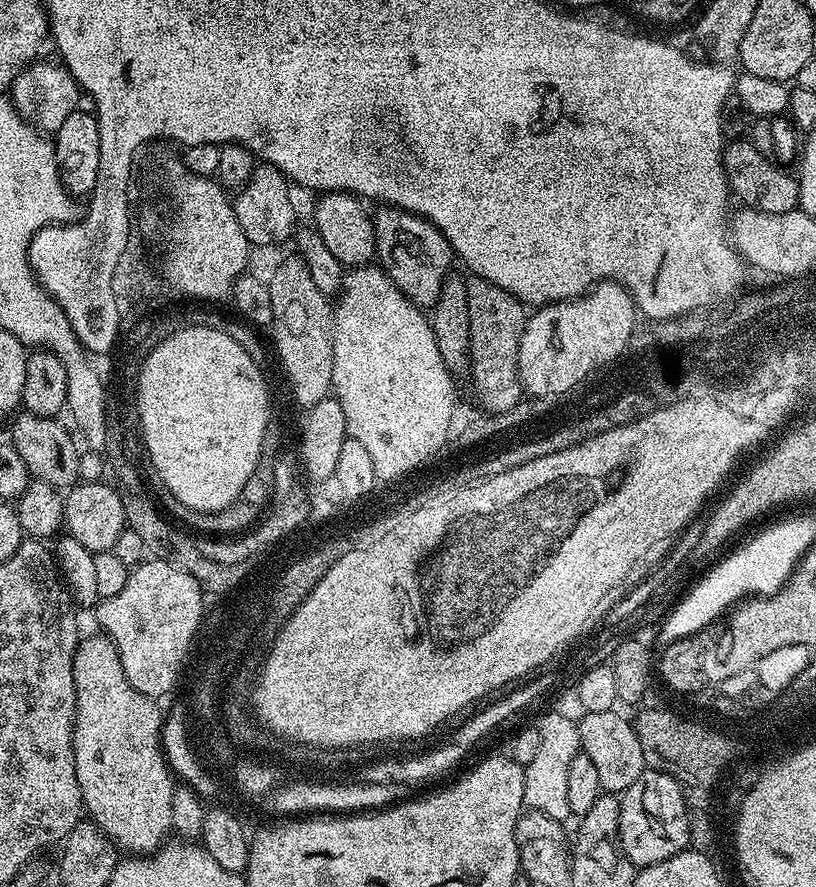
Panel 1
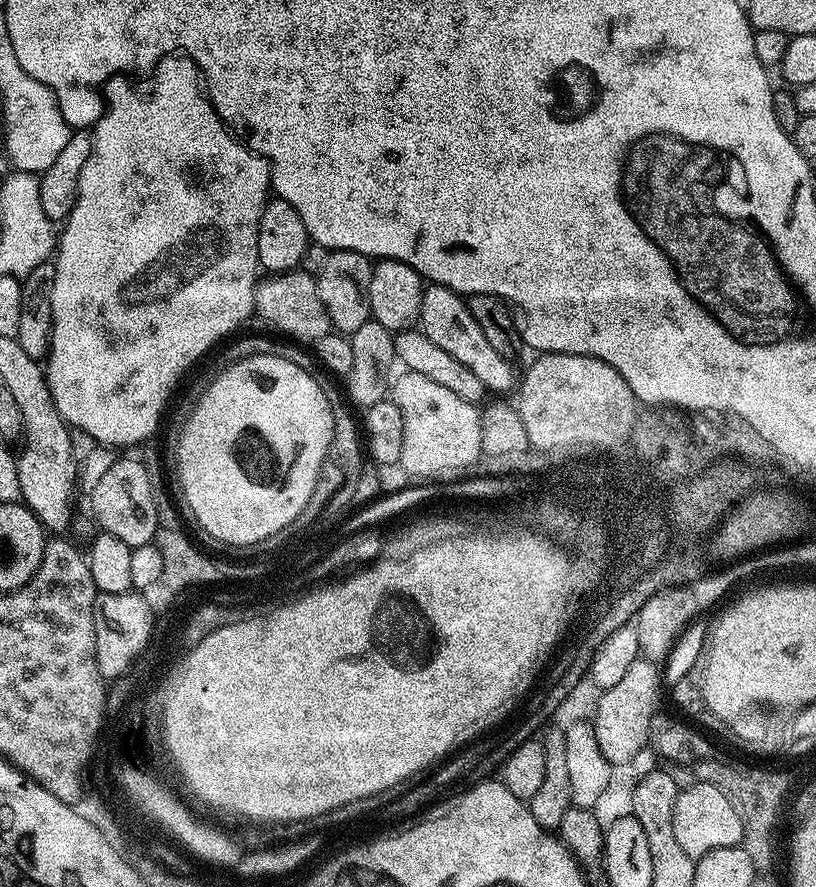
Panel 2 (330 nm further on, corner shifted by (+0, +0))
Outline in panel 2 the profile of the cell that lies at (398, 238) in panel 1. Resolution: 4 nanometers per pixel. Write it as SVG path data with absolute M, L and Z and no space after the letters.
M428 284L422 294L418 328L426 338L430 338L430 342L434 342L434 346L446 350L446 354L451 354L457 362L462 362L462 366L468 367L489 393L508 392L511 388L513 391L517 387L518 372L516 374L512 369L513 361L490 346L486 334L482 334L478 322L474 322L474 314L470 314L467 299L459 292L452 292L440 284Z

